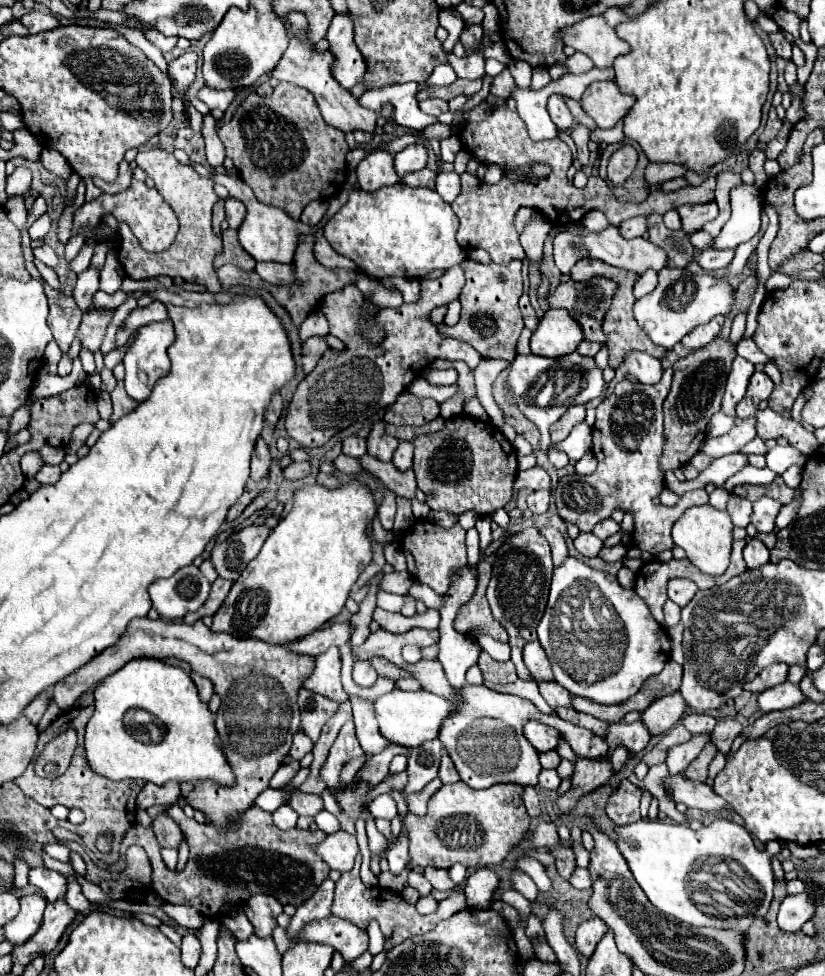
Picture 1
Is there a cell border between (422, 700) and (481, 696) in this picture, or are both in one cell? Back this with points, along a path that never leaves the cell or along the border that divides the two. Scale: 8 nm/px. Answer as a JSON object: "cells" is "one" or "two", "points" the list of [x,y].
{"cells":"two","points":[[439,739],[440,728],[443,728],[444,722],[450,716],[453,716],[455,711],[458,710],[458,708],[462,707],[463,699],[461,696]]}

